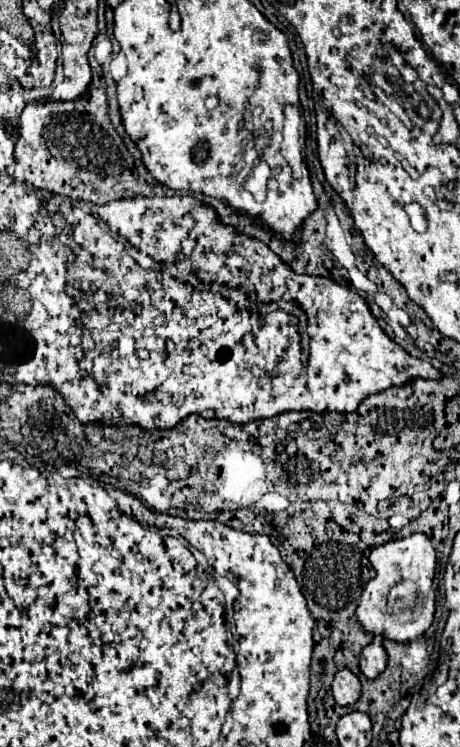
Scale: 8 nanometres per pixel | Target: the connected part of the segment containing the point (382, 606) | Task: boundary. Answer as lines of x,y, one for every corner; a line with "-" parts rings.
413,533
411,537
379,545
371,551
369,563
377,575
363,587
351,621
359,623
367,633
381,635
397,643
409,643
421,637
429,629
435,613
435,593
431,583
437,557
429,537

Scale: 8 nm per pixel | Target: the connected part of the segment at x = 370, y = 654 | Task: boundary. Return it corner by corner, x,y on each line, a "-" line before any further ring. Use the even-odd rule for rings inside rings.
377,637
361,651
359,667
361,667
361,673
367,677
367,681
373,681
385,671
385,665
387,665
387,653
381,645
381,639

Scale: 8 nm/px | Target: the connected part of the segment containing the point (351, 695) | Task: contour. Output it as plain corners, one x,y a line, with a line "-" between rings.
341,669
333,679
331,691
337,705
353,705
361,695
361,683
349,669

